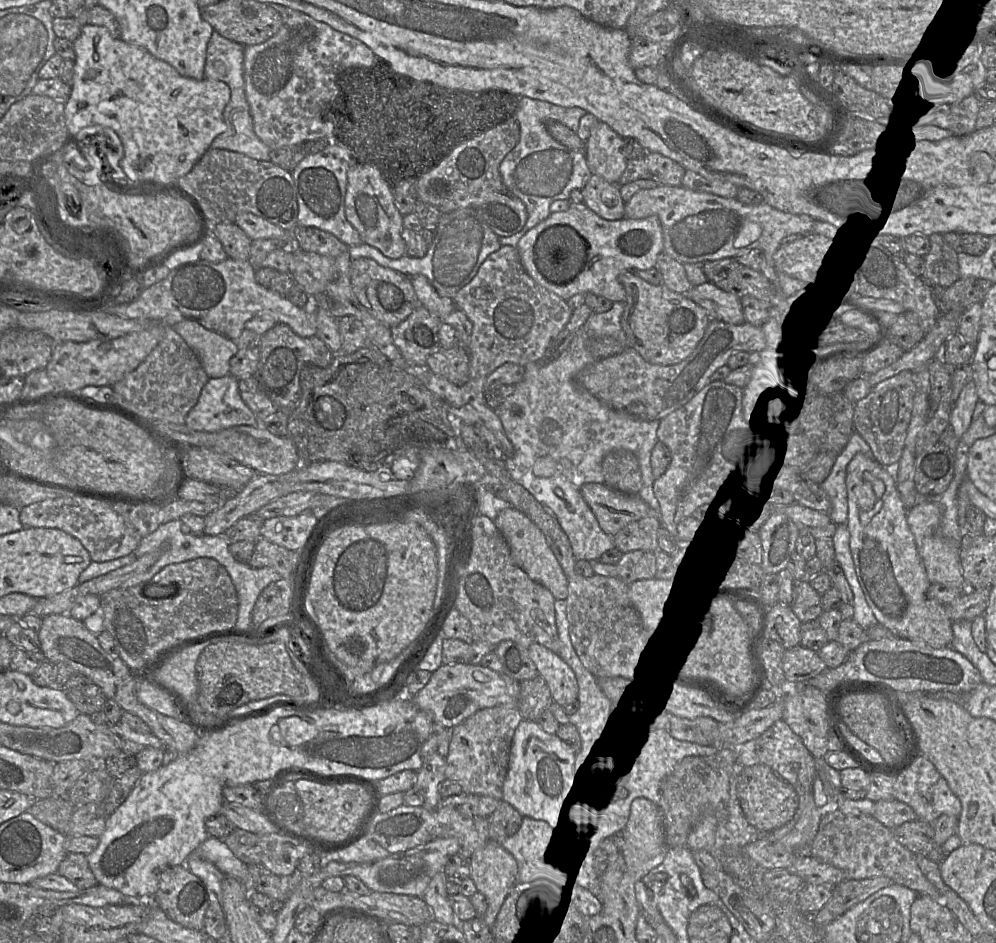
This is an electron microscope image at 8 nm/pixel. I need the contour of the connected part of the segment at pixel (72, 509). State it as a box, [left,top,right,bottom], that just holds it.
[20,495,142,562]

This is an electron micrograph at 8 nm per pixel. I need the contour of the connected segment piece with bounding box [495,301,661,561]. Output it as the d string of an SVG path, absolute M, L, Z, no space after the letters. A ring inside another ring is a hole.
M619 301L613 302L606 312L592 312L564 352L549 360L543 357L526 364L524 376L515 385L514 393L504 398L495 410L514 447L513 456L505 458L510 477L555 516L569 539L576 561L599 560L603 553L615 548L613 538L601 529L580 491L585 483L605 483L601 464L612 450L625 449L636 455L642 475L638 496L660 519L661 509L653 490L655 478L651 466L651 452L658 441L660 421L642 420L616 410L590 394L576 381L577 374L595 362L589 351L591 337L612 337L624 347L629 347L621 326L624 307L625 301ZM545 457L556 461L557 470L551 477L537 477L533 473L534 463Z

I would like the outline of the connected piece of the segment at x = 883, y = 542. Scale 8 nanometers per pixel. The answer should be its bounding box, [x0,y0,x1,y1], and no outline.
[846,453,953,649]

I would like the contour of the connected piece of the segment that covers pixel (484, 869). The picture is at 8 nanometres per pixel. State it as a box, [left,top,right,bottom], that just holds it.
[470,839,518,927]

